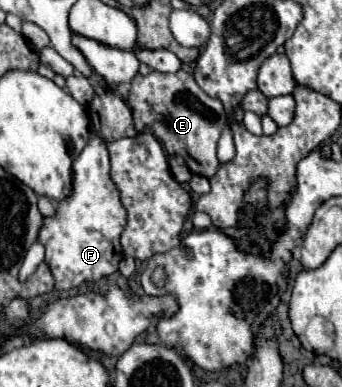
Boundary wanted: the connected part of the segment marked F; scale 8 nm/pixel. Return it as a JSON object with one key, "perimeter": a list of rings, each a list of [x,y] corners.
{"perimeter":[[[93,135],[87,147],[73,163],[73,191],[57,205],[55,217],[47,217],[39,233],[39,243],[45,245],[45,263],[55,277],[55,289],[69,291],[81,283],[99,281],[117,271],[123,259],[119,235],[127,225],[127,209],[111,183],[111,167],[107,155],[107,143]]]}

